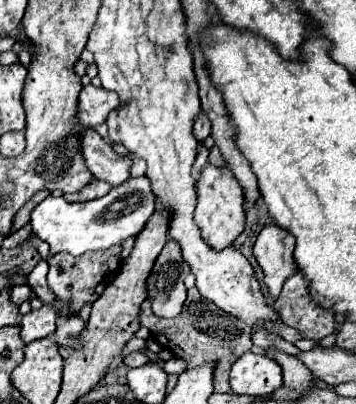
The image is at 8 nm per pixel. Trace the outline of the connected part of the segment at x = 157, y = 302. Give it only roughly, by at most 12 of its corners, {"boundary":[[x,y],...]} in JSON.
{"boundary":[[168,241],[148,277],[156,317],[174,319],[190,267]]}

